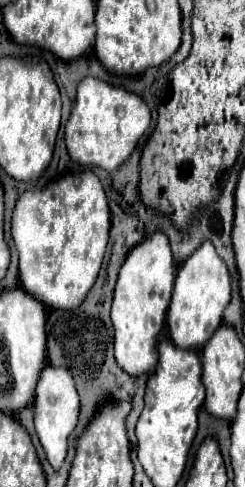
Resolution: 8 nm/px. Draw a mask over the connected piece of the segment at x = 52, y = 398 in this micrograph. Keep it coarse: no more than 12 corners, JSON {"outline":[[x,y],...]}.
{"outline":[[46,365],[34,397],[34,425],[58,469],[78,419],[68,369]]}

